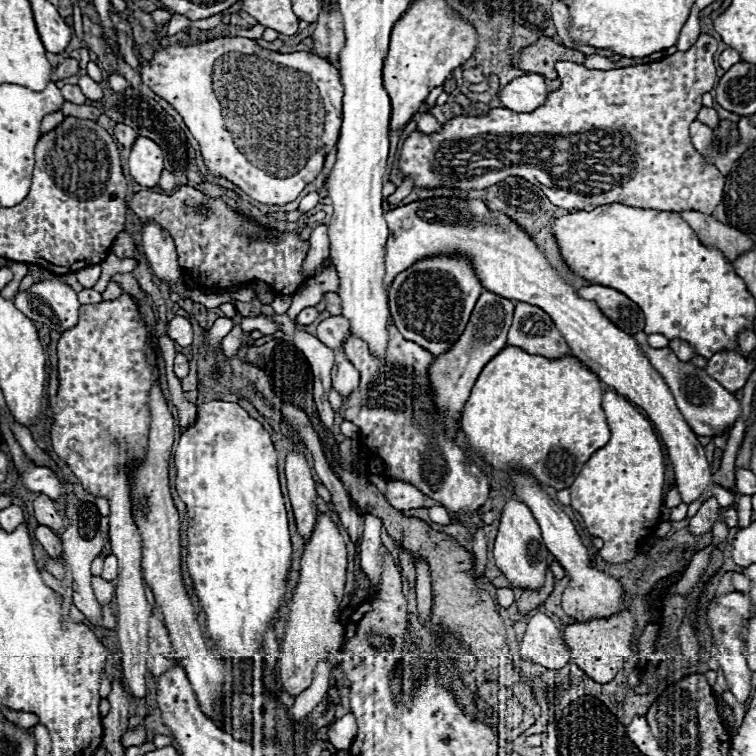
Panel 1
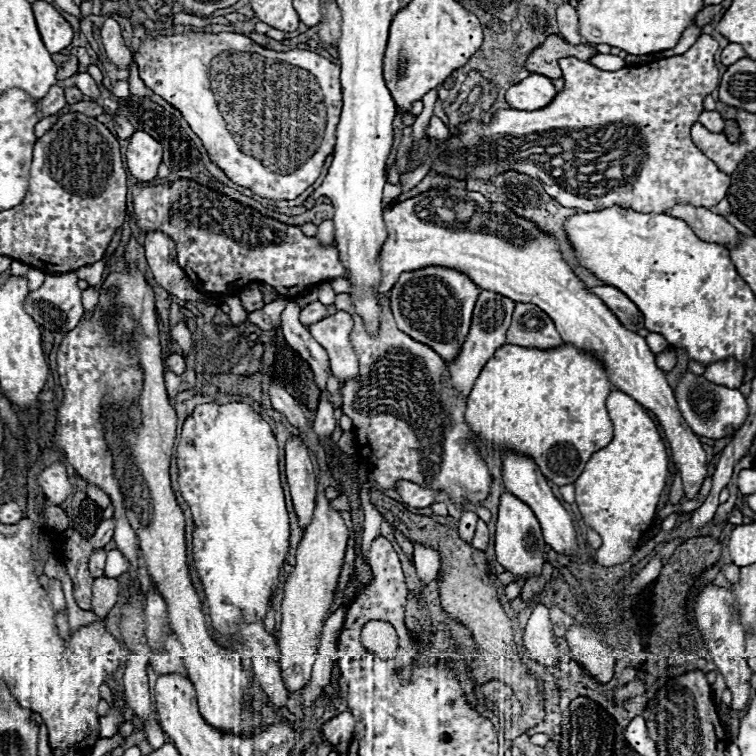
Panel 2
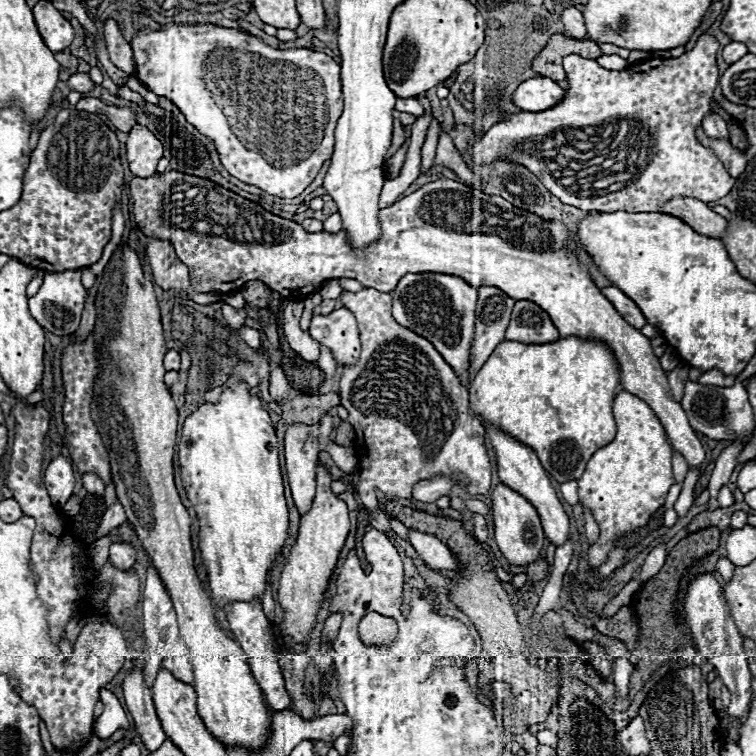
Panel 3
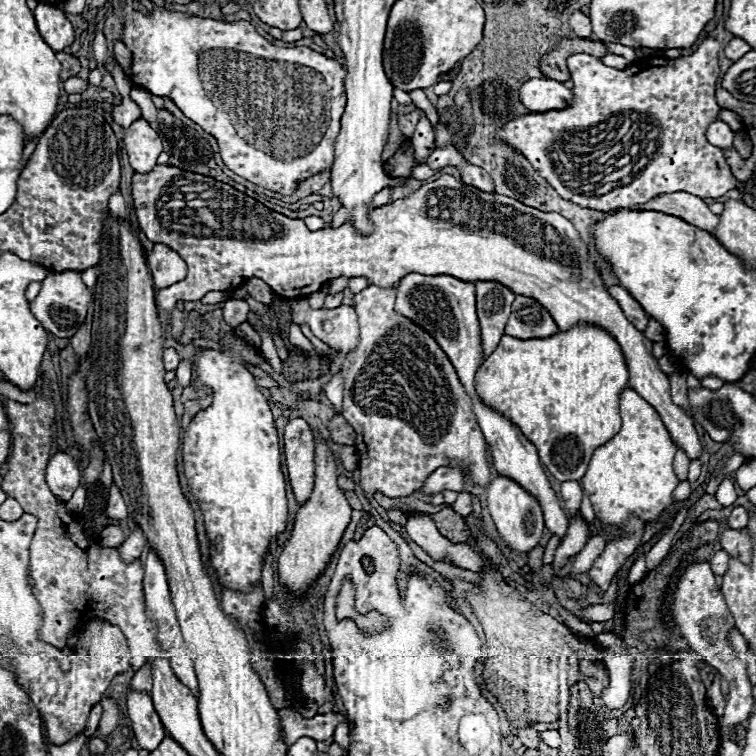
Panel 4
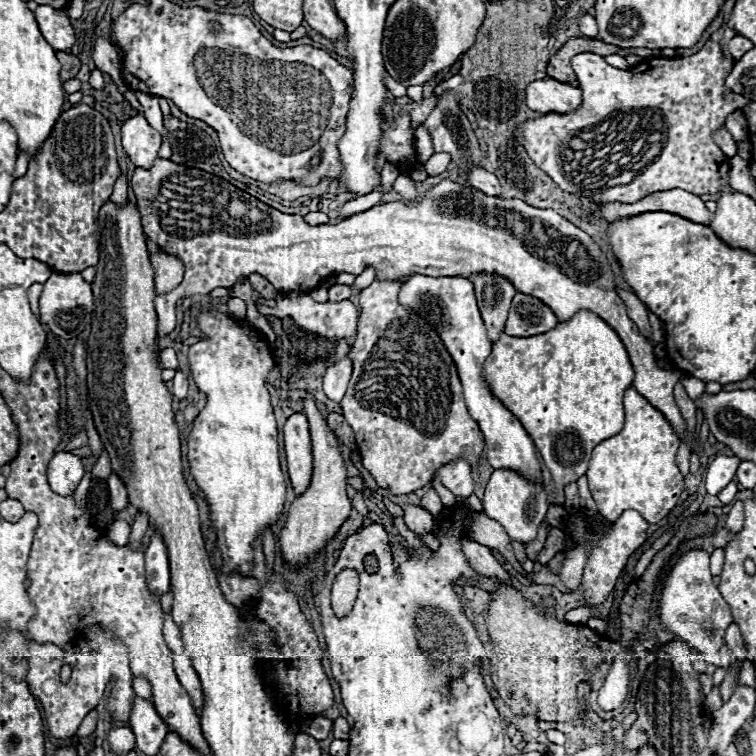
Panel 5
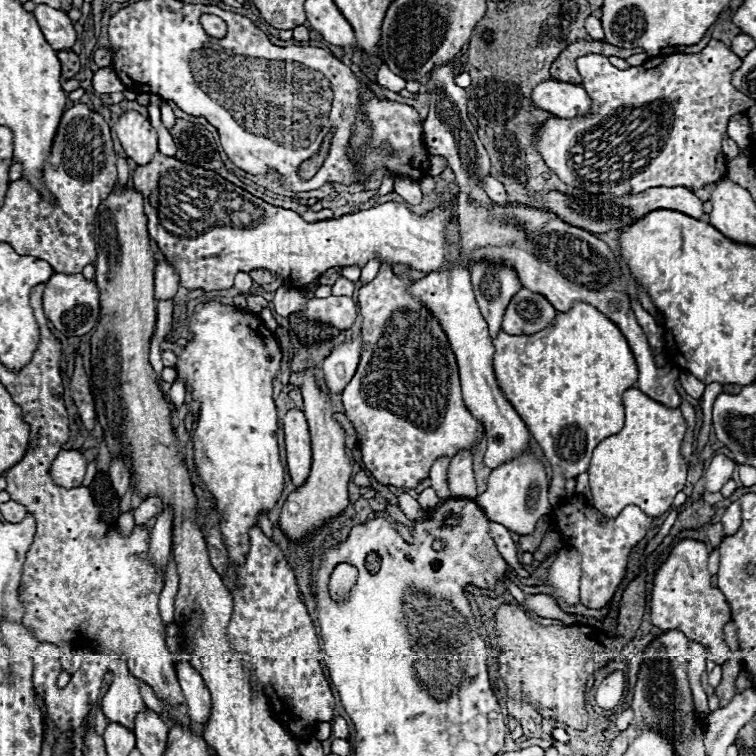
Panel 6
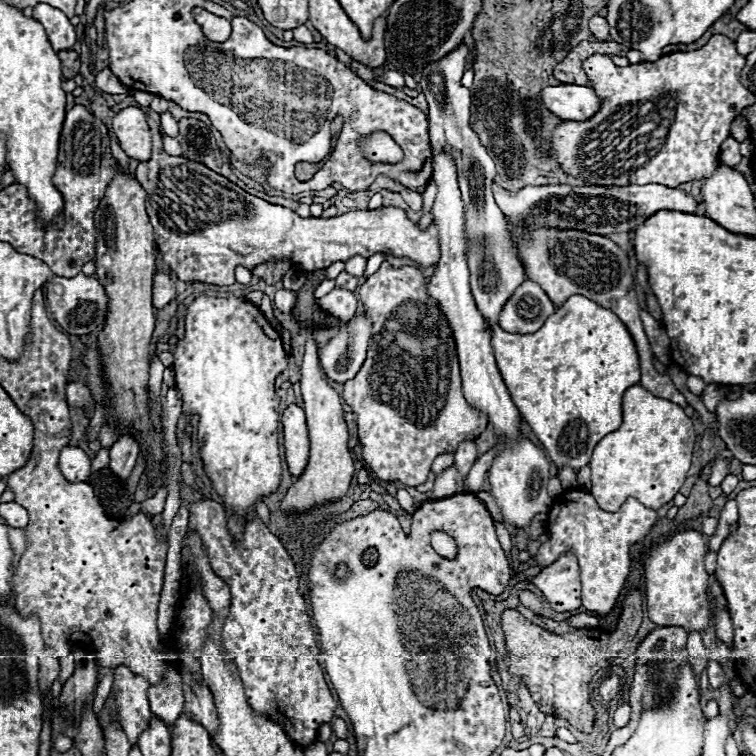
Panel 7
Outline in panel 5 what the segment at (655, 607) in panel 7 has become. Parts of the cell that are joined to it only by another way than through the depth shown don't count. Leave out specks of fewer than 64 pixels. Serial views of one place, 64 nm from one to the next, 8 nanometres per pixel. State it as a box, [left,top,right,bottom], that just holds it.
[658,550,742,668]

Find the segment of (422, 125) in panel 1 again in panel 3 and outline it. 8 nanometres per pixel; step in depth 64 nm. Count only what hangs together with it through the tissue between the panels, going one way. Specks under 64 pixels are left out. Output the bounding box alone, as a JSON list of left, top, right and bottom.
[434,128,480,184]

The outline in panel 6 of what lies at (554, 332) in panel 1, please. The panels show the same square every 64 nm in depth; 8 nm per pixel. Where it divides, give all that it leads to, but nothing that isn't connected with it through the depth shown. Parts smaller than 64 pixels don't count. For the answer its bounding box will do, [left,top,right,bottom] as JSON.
[502,288,556,336]

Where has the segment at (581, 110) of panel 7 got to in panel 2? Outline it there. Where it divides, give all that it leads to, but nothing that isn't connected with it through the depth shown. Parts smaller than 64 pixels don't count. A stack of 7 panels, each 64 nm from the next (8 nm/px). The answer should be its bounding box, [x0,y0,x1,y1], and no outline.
[506,74,556,110]

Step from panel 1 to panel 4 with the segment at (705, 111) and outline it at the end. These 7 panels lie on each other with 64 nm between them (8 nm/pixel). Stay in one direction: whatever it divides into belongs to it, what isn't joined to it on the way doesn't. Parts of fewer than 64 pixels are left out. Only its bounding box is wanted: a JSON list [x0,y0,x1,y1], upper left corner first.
[706,120,734,148]

